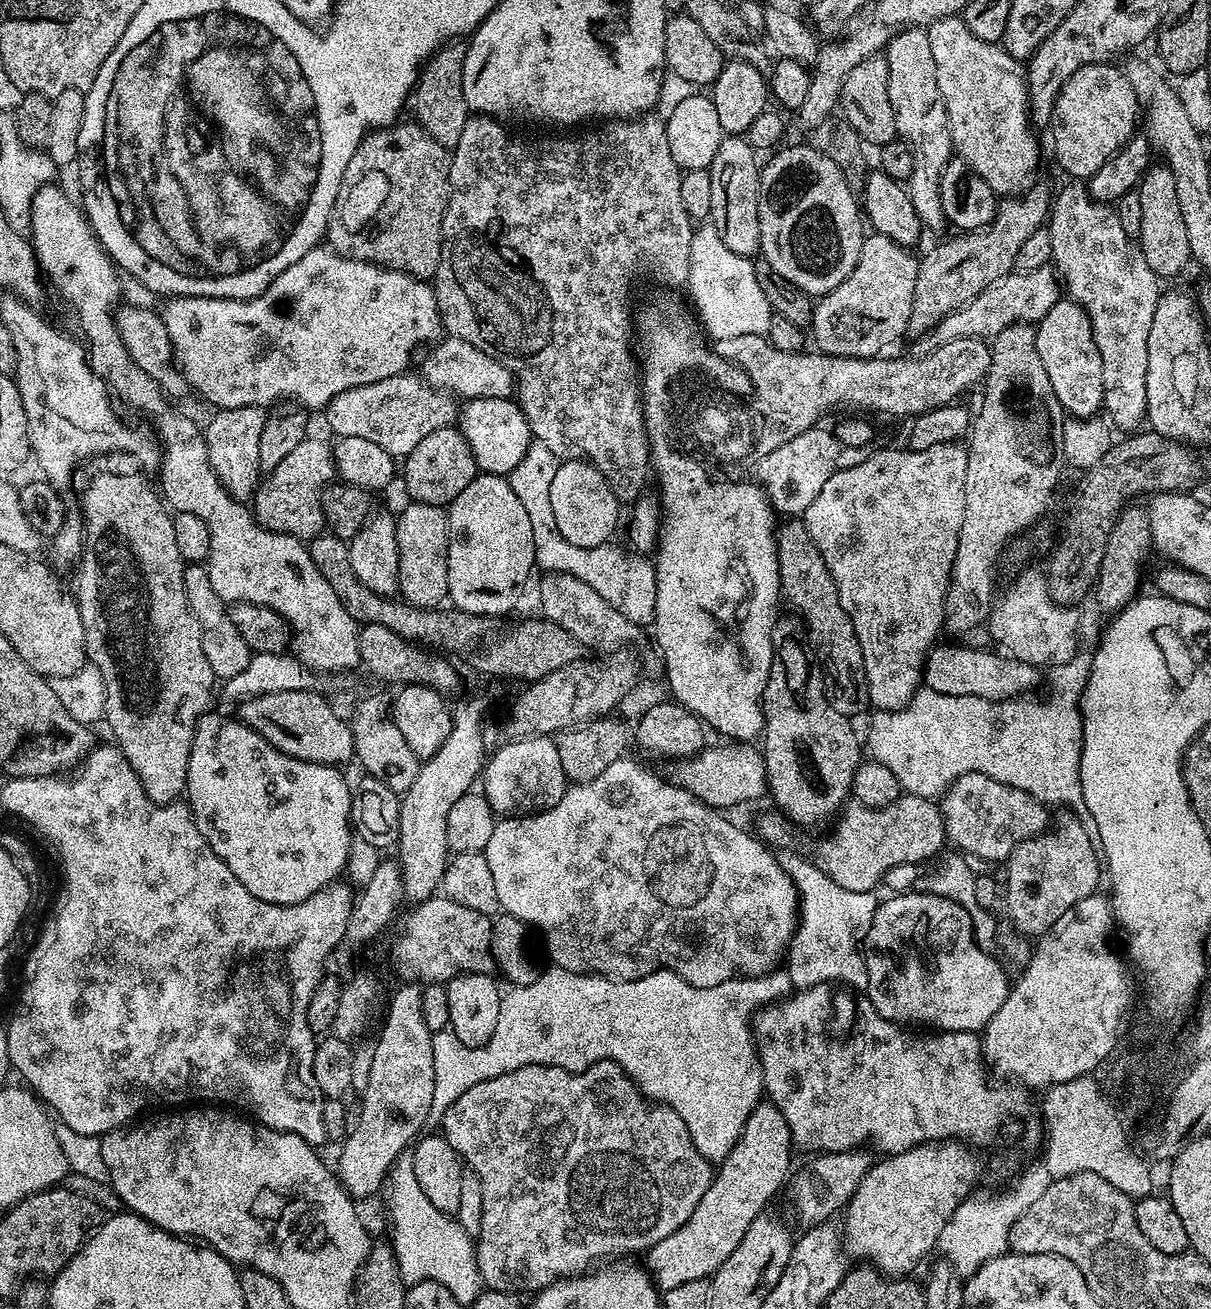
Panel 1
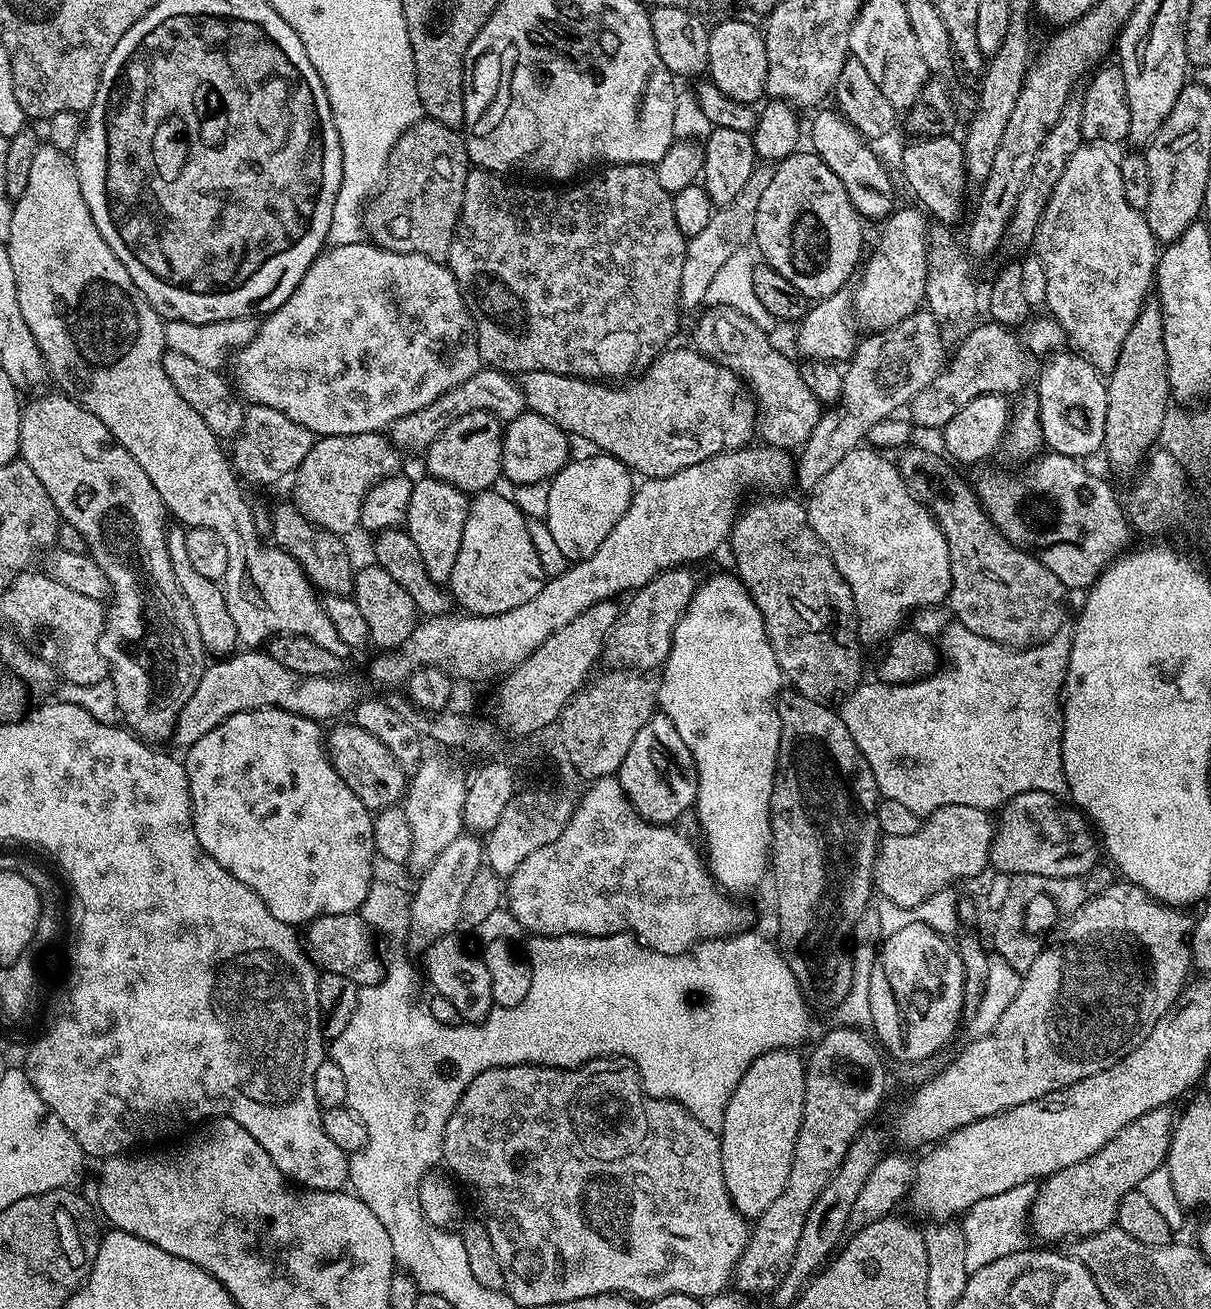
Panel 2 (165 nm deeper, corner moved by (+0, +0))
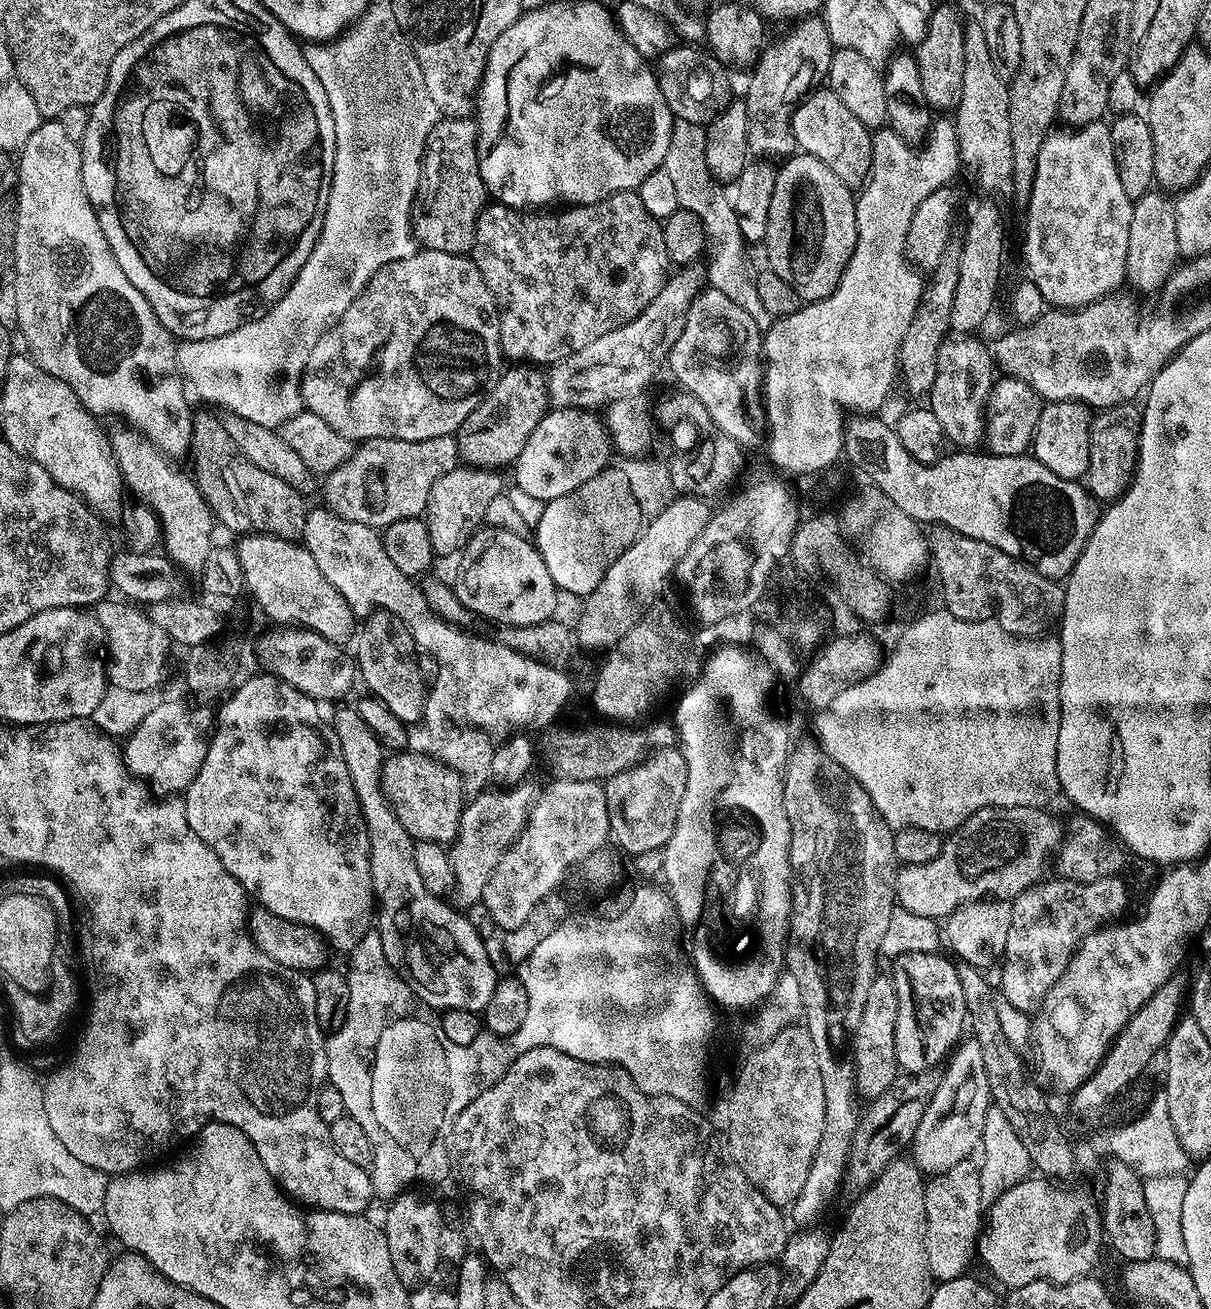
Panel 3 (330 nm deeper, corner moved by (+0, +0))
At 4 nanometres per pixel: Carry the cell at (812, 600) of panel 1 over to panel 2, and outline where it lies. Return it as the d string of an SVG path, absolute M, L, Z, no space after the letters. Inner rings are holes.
M764 498L737 517L730 545L736 558L737 575L747 585L764 618L764 629L775 652L781 673L796 691L811 700L826 702L847 695L862 676L862 645L853 594L834 566L832 555L810 526L807 507L788 498Z

